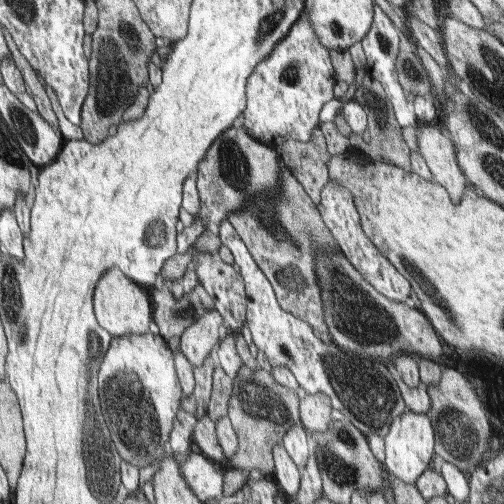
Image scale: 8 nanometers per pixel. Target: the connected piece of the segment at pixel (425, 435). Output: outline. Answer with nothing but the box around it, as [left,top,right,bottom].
[383,410,437,486]

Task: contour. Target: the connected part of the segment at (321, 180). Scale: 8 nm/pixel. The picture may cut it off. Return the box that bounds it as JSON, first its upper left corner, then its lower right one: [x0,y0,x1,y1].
[274,127,331,203]

